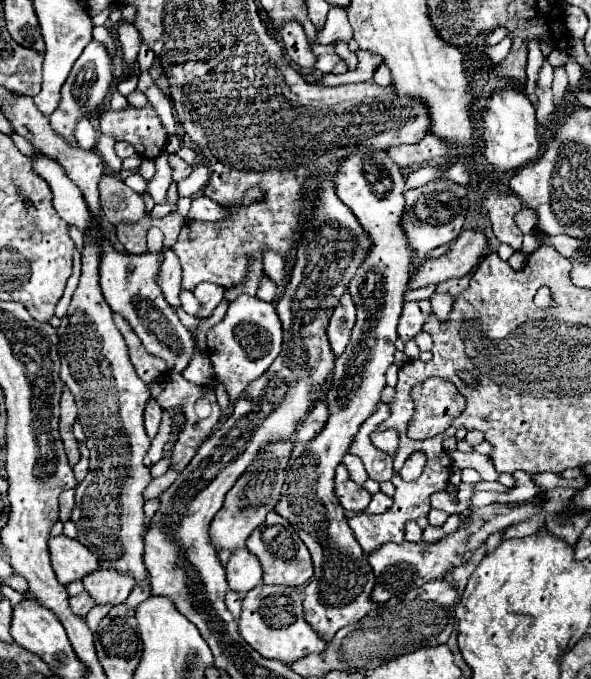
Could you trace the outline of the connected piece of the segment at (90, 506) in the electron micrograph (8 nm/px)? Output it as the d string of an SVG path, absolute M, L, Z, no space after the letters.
M85 238L85 248L83 248L83 268L81 268L81 280L79 280L79 286L71 298L71 304L69 304L69 310L67 314L61 318L61 324L57 328L57 334L59 334L59 358L61 358L61 380L67 384L67 388L73 392L75 396L75 402L77 402L77 408L79 408L79 422L81 422L81 428L87 436L87 448L91 452L91 468L89 468L89 474L87 478L77 486L77 494L75 494L75 508L71 512L71 520L75 522L79 534L77 534L77 540L81 540L81 544L85 544L91 552L97 554L97 558L105 558L101 560L99 564L105 566L105 568L113 568L117 572L129 572L135 576L135 582L143 582L147 578L147 570L143 566L143 490L145 486L151 482L151 474L149 474L149 468L143 466L143 458L151 446L151 438L145 434L145 428L143 428L143 410L147 406L147 402L151 400L151 392L147 388L147 384L137 376L131 360L129 360L129 352L127 352L127 346L125 346L125 340L121 336L121 332L117 330L115 322L113 322L113 312L109 308L109 304L105 302L103 294L101 294L101 286L99 286L99 260L101 260L101 250L97 250L97 238Z

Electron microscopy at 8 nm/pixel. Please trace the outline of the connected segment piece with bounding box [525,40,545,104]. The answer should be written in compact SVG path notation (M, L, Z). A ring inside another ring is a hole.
M529 40L529 58L527 58L527 90L525 90L525 94L529 96L529 100L531 100L533 104L537 104L537 96L535 96L535 80L537 80L537 74L539 74L539 68L541 68L543 60L545 60L545 56L541 54L537 40Z

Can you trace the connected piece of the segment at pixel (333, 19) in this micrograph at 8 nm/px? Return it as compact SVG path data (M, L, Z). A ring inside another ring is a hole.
M332 6L328 12L323 31L317 32L314 40L308 39L312 44L325 44L327 35L336 35L336 39L349 41L352 38L352 28L348 21L347 9Z

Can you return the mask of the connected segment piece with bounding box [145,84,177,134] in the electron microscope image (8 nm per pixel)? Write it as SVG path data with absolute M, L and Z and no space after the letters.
M155 84L145 90L145 96L147 96L147 100L155 106L159 118L163 120L163 124L165 124L165 128L167 128L167 132L169 132L169 134L175 134L175 132L177 132L177 124L175 124L175 120L173 120L173 108L171 108L169 98L167 98Z

